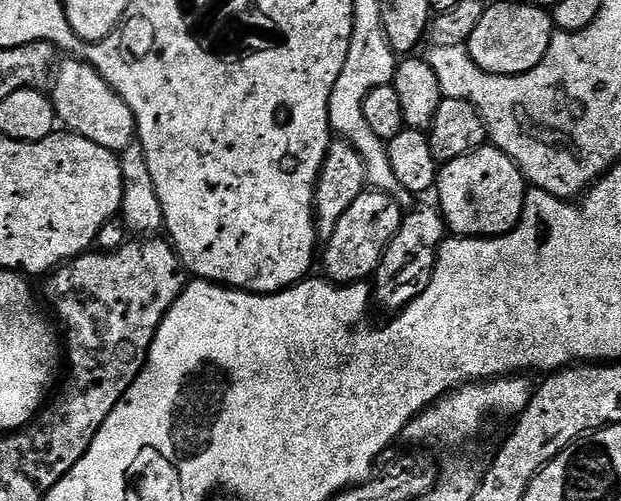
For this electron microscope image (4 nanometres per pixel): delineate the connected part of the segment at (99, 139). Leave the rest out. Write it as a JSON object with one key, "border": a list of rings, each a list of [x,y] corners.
{"border":[[[67,58],[64,61],[54,73],[53,87],[49,92],[58,123],[62,127],[64,124],[68,133],[89,138],[89,142],[97,142],[97,146],[105,146],[105,150],[116,154],[136,143],[133,110],[129,110],[122,98],[107,85],[98,70],[82,58]]]}

